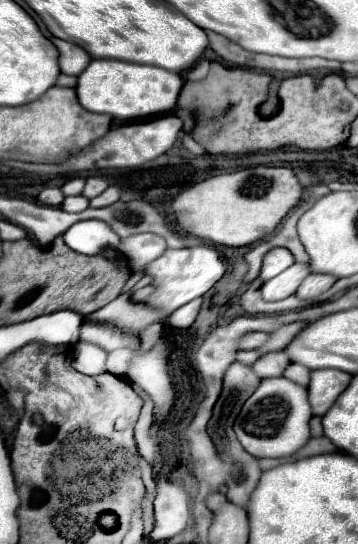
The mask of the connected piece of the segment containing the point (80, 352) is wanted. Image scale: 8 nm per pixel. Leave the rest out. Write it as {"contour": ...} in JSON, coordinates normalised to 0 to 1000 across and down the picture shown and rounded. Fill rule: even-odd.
{"contour":[[[254,631],[209,634],[204,675],[237,689],[293,686],[293,660],[299,660],[299,649],[271,634],[254,634]]]}

